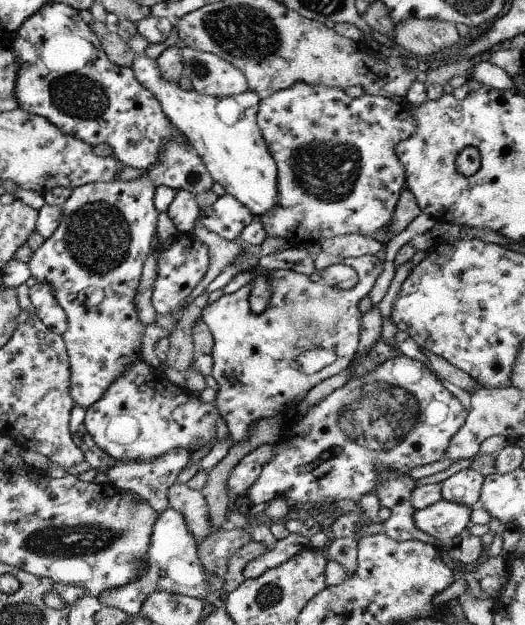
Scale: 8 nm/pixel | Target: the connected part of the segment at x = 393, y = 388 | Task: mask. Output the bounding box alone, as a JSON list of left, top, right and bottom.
[245,355,465,508]

